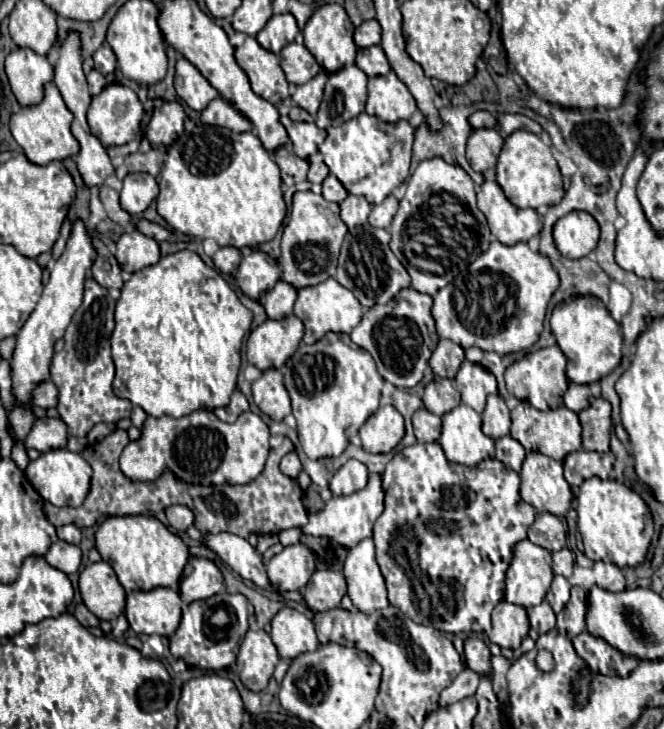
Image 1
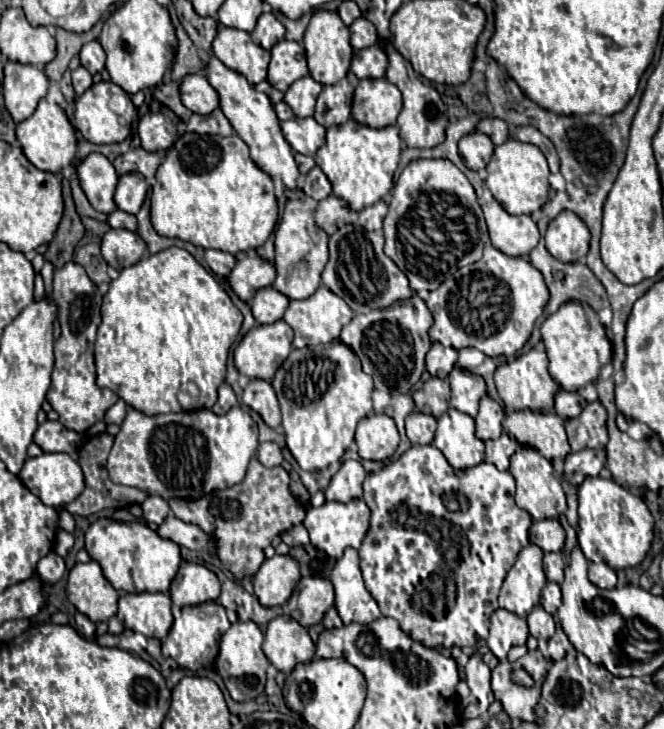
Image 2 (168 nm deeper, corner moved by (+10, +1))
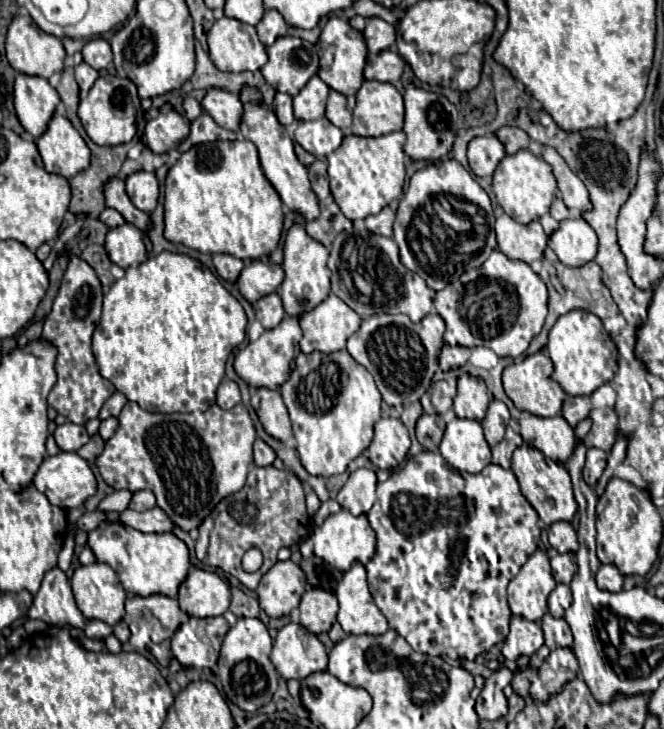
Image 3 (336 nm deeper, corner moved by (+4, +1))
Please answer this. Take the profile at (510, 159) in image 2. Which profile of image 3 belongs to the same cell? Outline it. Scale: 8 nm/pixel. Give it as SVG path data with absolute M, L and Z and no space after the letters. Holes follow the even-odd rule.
M518 150L512 156L504 156L494 172L492 192L496 196L496 202L504 208L504 212L520 224L528 224L532 220L538 220L550 210L550 204L556 196L556 178L552 174L552 168L542 158L534 156L528 150Z

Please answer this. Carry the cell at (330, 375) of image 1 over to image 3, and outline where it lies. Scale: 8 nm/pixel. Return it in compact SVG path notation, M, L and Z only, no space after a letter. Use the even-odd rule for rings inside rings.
M338 350L330 354L324 352L298 354L290 378L280 386L280 394L290 412L300 462L312 476L328 478L332 474L344 472L348 464L368 448L374 434L372 428L376 420L380 420L382 396L372 380L372 374L364 366L360 366L346 350Z

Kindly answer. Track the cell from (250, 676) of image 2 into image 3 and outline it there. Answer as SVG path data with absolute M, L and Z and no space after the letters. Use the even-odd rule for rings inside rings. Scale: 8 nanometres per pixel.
M238 618L236 626L232 626L224 638L218 660L220 666L218 678L222 682L228 700L232 700L246 712L256 712L258 708L268 704L272 700L272 694L276 692L278 676L274 664L268 658L270 650L272 650L272 638L258 618Z

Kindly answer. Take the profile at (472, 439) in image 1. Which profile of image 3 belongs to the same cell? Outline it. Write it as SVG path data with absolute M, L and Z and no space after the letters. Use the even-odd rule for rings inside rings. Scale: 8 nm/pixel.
M454 418L448 422L440 442L440 454L460 472L480 472L490 464L490 446L484 440L480 422L468 418Z

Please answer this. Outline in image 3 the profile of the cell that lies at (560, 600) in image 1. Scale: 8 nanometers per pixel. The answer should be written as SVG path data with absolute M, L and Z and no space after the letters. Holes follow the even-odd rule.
M558 584L552 590L552 594L548 596L548 608L550 608L550 614L554 618L560 618L570 604L572 604L572 594L570 594L570 588L566 584Z

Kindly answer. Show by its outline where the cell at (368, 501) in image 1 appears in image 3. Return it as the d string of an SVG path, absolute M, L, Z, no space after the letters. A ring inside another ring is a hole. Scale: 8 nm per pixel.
M342 508L338 514L328 516L322 526L312 530L312 540L314 540L314 554L318 558L322 558L324 562L328 562L338 570L348 570L348 566L354 560L360 560L362 564L366 564L372 558L374 546L376 546L376 532L372 530L366 514L352 516L348 510Z

